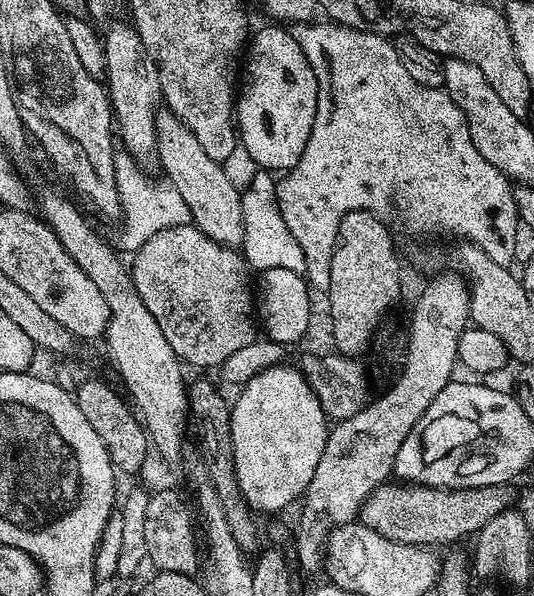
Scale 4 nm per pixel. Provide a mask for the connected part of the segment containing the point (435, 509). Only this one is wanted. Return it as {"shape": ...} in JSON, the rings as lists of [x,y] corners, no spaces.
{"shape":[[[386,481],[380,483],[361,506],[359,522],[367,529],[375,529],[379,537],[399,541],[403,545],[457,545],[464,535],[476,536],[491,517],[499,517],[499,513],[510,510],[514,506],[513,489],[509,485],[487,485],[450,491],[447,487],[419,487]]]}

